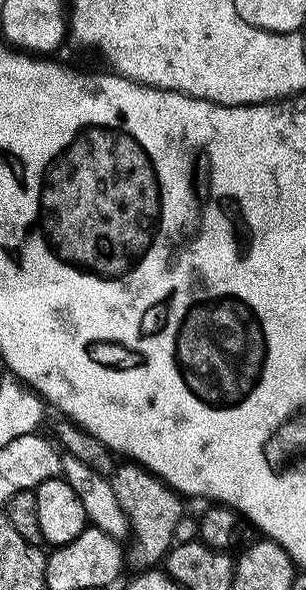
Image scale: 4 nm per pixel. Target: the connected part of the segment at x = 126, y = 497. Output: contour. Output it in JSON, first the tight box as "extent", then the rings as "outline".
{"extent":[109,460,183,568],"outline":[[[129,460],[115,465],[114,473],[109,475],[116,500],[130,521],[130,534],[134,543],[128,546],[128,562],[134,568],[154,568],[165,559],[171,546],[175,545],[174,533],[182,522],[183,495],[171,488],[168,483],[157,478],[153,472]]]}

